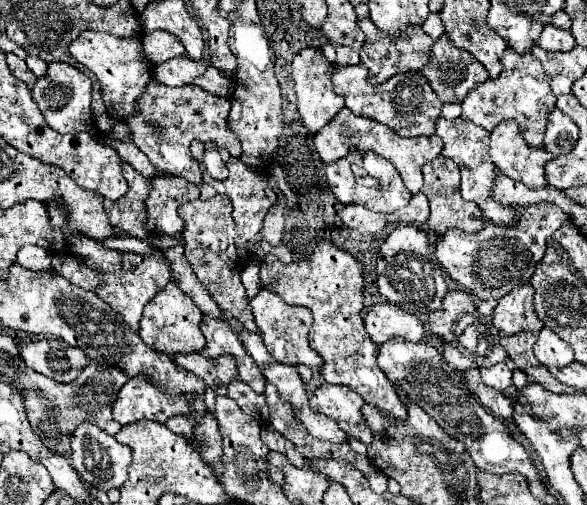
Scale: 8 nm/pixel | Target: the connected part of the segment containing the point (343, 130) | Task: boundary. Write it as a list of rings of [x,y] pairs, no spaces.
[[[343,108],[343,110],[337,112],[337,116],[335,116],[327,126],[323,126],[323,128],[315,134],[315,150],[317,150],[317,154],[321,156],[321,160],[323,160],[325,164],[335,162],[335,160],[347,156],[349,152],[361,152],[361,154],[363,154],[363,152],[369,152],[369,150],[371,150],[371,152],[375,152],[377,156],[389,160],[389,162],[397,168],[397,172],[399,172],[399,176],[401,176],[405,188],[407,188],[411,194],[417,194],[419,188],[423,186],[421,166],[423,166],[425,162],[435,160],[435,158],[441,154],[441,150],[443,150],[443,140],[441,140],[437,134],[433,134],[433,136],[401,138],[401,136],[397,136],[395,132],[391,132],[391,128],[387,128],[385,124],[381,124],[381,122],[377,122],[377,120],[371,120],[371,118],[355,116],[349,108]]]

